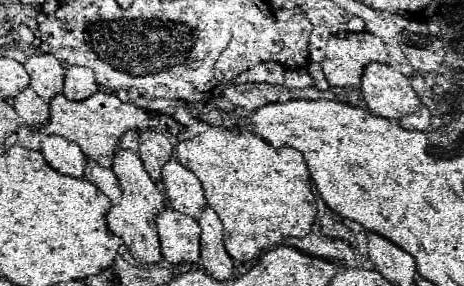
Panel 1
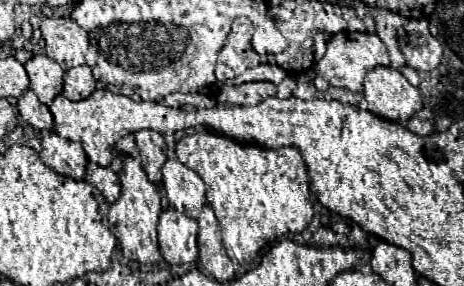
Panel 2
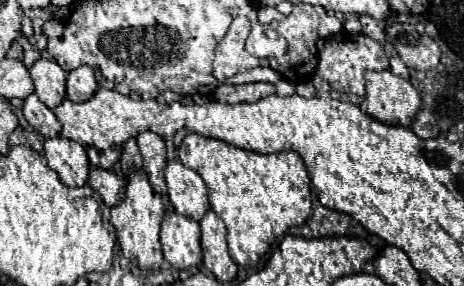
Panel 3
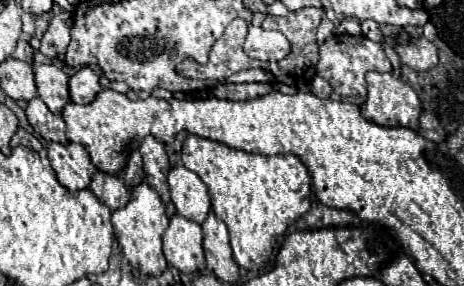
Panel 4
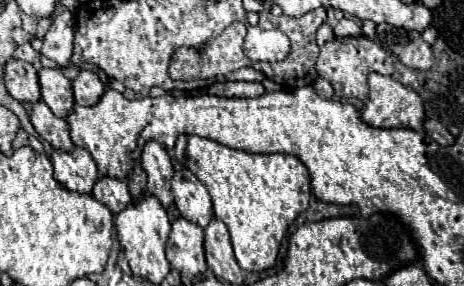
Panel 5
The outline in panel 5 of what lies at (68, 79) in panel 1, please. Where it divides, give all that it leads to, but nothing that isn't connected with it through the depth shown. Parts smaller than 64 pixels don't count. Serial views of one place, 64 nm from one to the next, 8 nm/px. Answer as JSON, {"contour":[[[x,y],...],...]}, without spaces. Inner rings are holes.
{"contour":[[[80,70],[80,74],[72,80],[72,90],[74,90],[74,100],[80,106],[92,106],[100,100],[104,92],[104,84],[100,82],[96,72],[90,70]]]}

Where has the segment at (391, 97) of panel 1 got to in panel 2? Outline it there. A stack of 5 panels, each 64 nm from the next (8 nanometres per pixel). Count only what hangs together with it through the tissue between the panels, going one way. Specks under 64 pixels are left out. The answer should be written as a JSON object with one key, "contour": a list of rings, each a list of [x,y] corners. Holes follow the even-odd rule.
{"contour":[[[388,66],[368,70],[364,78],[364,98],[368,112],[394,122],[410,120],[420,110],[418,90],[408,84],[402,72]]]}

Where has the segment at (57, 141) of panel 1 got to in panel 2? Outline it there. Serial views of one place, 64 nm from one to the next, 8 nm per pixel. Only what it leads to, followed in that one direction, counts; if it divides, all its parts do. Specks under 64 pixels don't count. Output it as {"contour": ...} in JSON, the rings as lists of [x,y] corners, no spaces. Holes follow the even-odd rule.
{"contour":[[[50,132],[42,138],[42,162],[52,168],[54,172],[66,176],[66,178],[84,178],[84,170],[86,170],[86,156],[80,148],[78,142],[70,142],[60,138],[58,134]]]}

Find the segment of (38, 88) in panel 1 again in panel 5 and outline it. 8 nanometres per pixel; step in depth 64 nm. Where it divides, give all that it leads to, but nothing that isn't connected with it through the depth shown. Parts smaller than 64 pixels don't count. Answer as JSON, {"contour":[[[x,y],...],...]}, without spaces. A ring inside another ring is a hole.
{"contour":[[[58,68],[38,70],[38,80],[40,80],[40,90],[42,90],[42,100],[58,118],[66,118],[70,108],[74,106],[70,80]]]}

